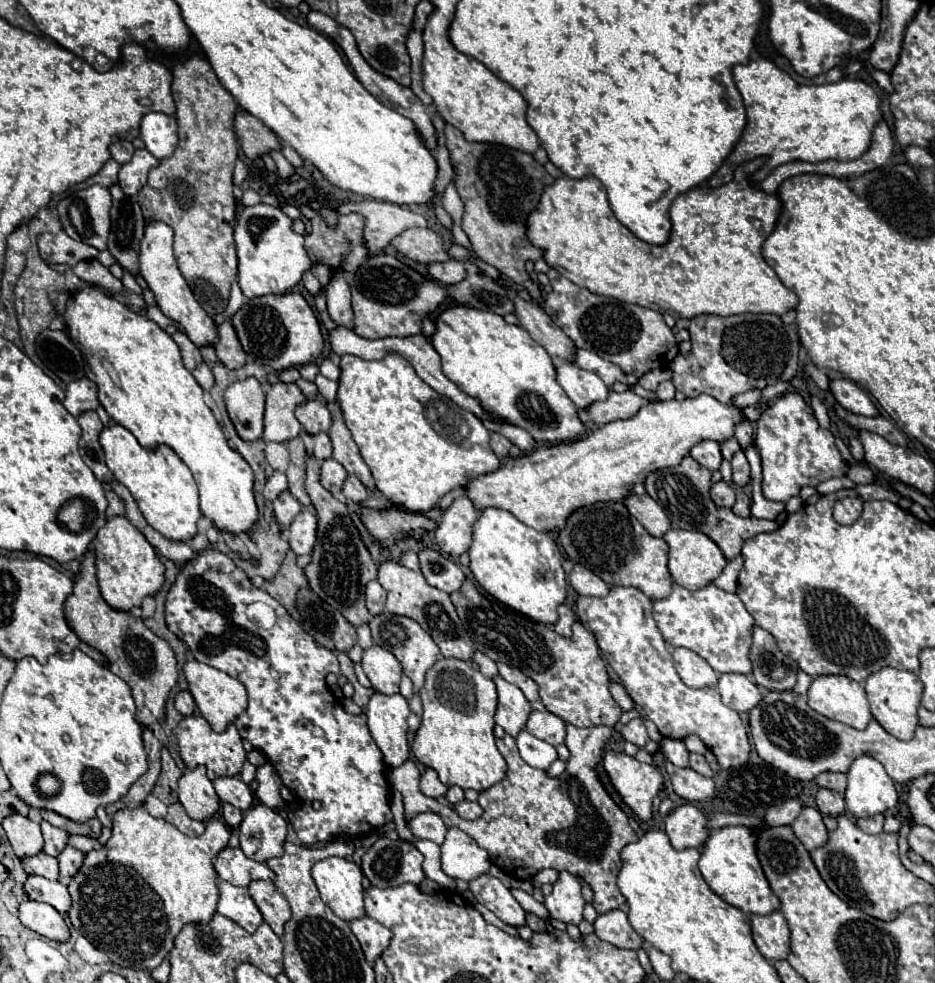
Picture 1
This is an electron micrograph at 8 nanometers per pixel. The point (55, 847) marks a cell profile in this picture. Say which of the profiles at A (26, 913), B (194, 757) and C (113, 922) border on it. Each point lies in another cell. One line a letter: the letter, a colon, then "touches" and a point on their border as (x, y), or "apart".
A: apart
B: apart
C: apart

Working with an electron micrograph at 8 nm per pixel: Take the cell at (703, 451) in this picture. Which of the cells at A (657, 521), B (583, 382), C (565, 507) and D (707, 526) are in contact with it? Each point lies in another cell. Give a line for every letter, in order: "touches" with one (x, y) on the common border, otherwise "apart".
A: apart
B: apart
C: touches (703, 441)
D: touches (699, 463)

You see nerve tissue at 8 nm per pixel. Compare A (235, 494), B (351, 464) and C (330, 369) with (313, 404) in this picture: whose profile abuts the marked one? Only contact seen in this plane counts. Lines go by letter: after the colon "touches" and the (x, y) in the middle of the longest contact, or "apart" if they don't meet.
A: apart
B: touches (330, 415)
C: apart

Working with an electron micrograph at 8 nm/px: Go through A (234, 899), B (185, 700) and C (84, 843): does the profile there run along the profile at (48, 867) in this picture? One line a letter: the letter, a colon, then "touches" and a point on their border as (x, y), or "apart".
A: apart
B: apart
C: apart

